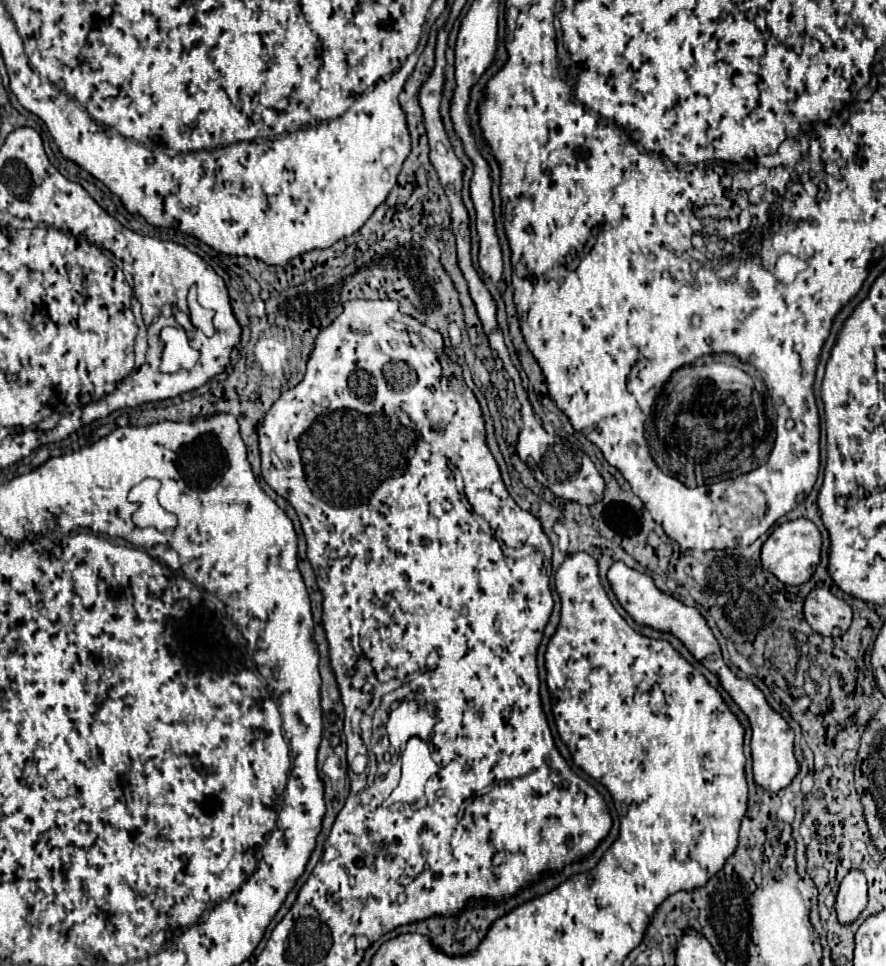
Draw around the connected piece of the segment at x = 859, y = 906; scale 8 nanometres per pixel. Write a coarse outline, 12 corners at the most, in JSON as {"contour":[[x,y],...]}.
{"contour":[[850,869],[836,897],[842,923],[866,907],[866,877]]}

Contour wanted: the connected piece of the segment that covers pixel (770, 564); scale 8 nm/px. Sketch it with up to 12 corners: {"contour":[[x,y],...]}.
{"contour":[[810,519],[778,525],[762,565],[802,585],[820,565],[822,533]]}

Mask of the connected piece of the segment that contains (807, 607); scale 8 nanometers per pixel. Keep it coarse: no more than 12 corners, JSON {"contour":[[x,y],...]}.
{"contour":[[828,589],[804,601],[810,627],[826,637],[848,631],[852,609]]}

